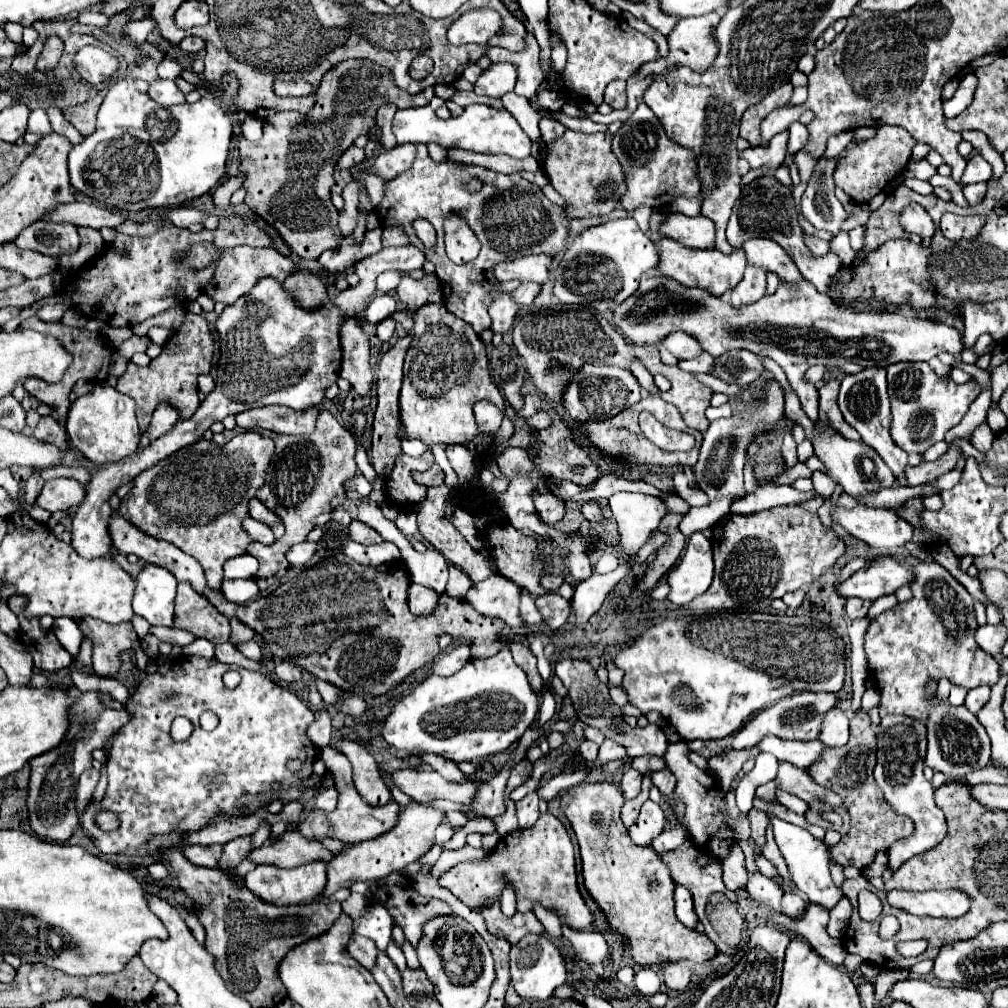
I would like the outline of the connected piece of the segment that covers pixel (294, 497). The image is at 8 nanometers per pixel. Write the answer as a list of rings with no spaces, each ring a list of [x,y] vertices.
[[[325,408],[319,410],[317,428],[309,436],[309,442],[313,444],[313,448],[317,452],[319,464],[315,464],[315,458],[309,458],[309,452],[295,448],[295,446],[299,446],[301,438],[293,438],[289,434],[277,434],[277,432],[269,432],[269,438],[273,438],[273,442],[275,442],[275,460],[273,460],[275,466],[269,466],[265,486],[257,492],[257,498],[269,510],[279,514],[279,518],[283,520],[283,526],[285,526],[285,536],[281,540],[277,540],[275,544],[264,545],[253,541],[247,546],[247,554],[255,556],[259,560],[259,572],[255,576],[259,590],[267,590],[267,588],[279,584],[287,576],[291,564],[287,562],[287,558],[283,558],[285,552],[289,550],[289,546],[295,546],[305,540],[305,536],[313,528],[315,516],[333,512],[337,506],[341,506],[347,500],[343,482],[347,478],[351,478],[357,470],[355,458],[353,458],[355,456],[353,434],[345,426],[341,426],[333,418],[333,414]]]

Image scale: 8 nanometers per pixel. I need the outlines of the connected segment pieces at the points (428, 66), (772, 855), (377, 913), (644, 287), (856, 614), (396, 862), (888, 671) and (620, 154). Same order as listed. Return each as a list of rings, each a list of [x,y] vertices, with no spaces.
[[[417,56],[409,68],[409,74],[414,80],[424,79],[433,70],[433,60],[427,56]]]
[[[769,822],[769,826],[767,826],[767,842],[765,842],[765,846],[761,848],[761,854],[769,860],[769,862],[773,862],[773,866],[777,868],[777,872],[781,874],[781,878],[787,882],[789,880],[789,868],[787,868],[787,864],[785,864],[785,858],[783,858],[783,854],[779,852],[779,848],[777,848],[777,844],[775,844],[775,838],[773,838],[773,830],[771,830],[771,822]]]
[[[369,904],[367,914],[353,922],[353,930],[361,936],[369,936],[371,940],[375,940],[379,950],[387,948],[387,942],[391,938],[391,928],[393,928],[393,918],[383,904]]]
[[[647,274],[641,280],[639,290],[633,296],[629,296],[623,304],[619,304],[613,320],[615,320],[615,326],[625,334],[625,338],[629,338],[633,344],[639,344],[639,346],[657,344],[667,334],[681,330],[681,332],[687,332],[689,336],[697,338],[701,348],[707,350],[711,356],[721,356],[721,354],[729,352],[731,348],[771,348],[771,358],[785,370],[791,388],[797,392],[801,406],[811,420],[815,420],[819,414],[817,388],[811,382],[807,382],[805,372],[815,364],[843,366],[847,362],[853,362],[863,368],[869,368],[869,366],[885,368],[885,366],[901,362],[901,360],[931,360],[939,352],[949,352],[955,356],[959,356],[963,352],[961,334],[955,328],[949,328],[945,324],[935,324],[931,320],[911,318],[911,316],[897,314],[897,312],[881,312],[881,310],[877,312],[877,310],[861,310],[861,308],[841,306],[831,296],[817,292],[815,286],[811,282],[807,282],[805,278],[795,288],[785,286],[785,282],[779,282],[779,288],[773,296],[763,296],[759,302],[737,310],[731,304],[723,302],[717,296],[711,296],[705,290],[685,288],[679,282],[673,282],[669,278]]]
[[[849,598],[845,602],[845,612],[851,620],[859,620],[859,618],[867,618],[867,612],[871,608],[873,602],[865,602],[863,598]]]
[[[411,804],[403,808],[397,826],[393,826],[393,830],[387,830],[385,834],[381,834],[381,838],[345,846],[335,858],[327,862],[327,884],[317,900],[329,900],[339,888],[349,888],[355,882],[373,882],[389,876],[391,872],[401,872],[407,864],[419,860],[427,852],[429,844],[435,842],[435,828],[443,820],[445,820],[445,812],[425,804]]]
[[[921,560],[915,564],[911,590],[911,600],[899,602],[871,620],[865,634],[865,654],[869,672],[875,678],[877,692],[881,696],[881,718],[889,714],[903,714],[925,722],[927,704],[923,688],[927,680],[947,676],[953,684],[977,688],[981,684],[993,686],[1001,674],[997,660],[985,654],[973,638],[977,628],[973,610],[975,600],[961,582],[957,582],[937,562]]]
[[[641,102],[627,122],[613,136],[613,154],[621,162],[627,178],[627,194],[621,198],[625,210],[633,212],[637,206],[667,206],[675,196],[695,196],[701,188],[697,178],[697,160],[693,150],[677,146],[661,126],[661,120]]]

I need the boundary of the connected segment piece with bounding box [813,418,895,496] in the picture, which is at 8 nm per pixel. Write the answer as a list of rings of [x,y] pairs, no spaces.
[[[821,418],[813,422],[813,448],[815,448],[815,456],[825,464],[829,476],[837,484],[841,484],[849,496],[877,492],[879,488],[887,488],[895,484],[893,472],[889,470],[889,466],[885,466],[885,462],[881,462],[881,456],[871,446],[865,446],[861,440],[853,442],[853,440],[841,438],[837,430],[833,430],[829,422]]]

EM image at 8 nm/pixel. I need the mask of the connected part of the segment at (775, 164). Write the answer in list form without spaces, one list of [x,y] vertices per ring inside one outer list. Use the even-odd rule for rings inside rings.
[[[781,132],[767,146],[747,148],[747,150],[739,152],[739,156],[749,160],[753,170],[757,170],[761,166],[769,166],[769,170],[775,172],[779,166],[783,166],[785,152],[787,152],[787,132]]]

